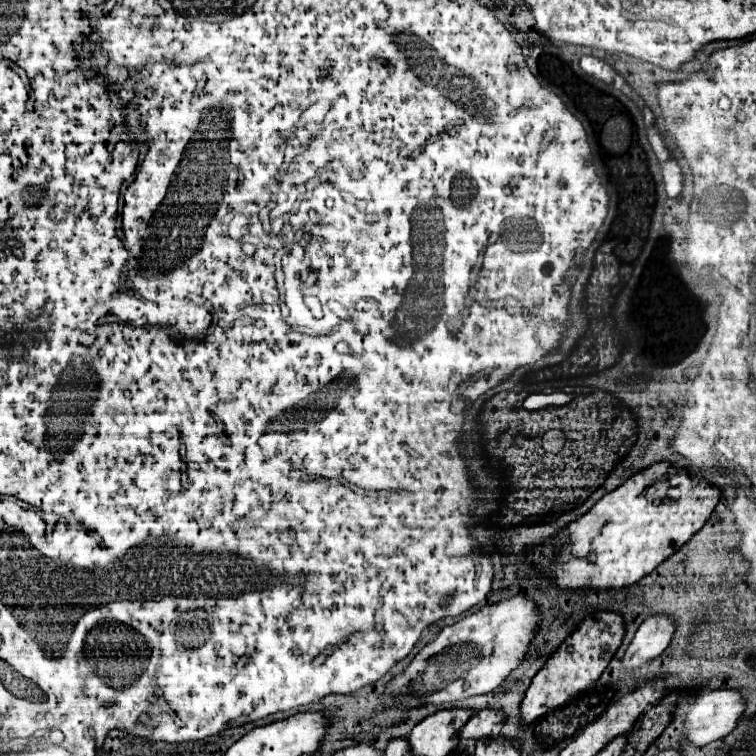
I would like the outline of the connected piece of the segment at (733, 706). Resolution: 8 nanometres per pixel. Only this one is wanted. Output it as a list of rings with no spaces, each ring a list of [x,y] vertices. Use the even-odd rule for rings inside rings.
[[[730,689],[704,691],[684,715],[688,743],[702,747],[726,737],[744,711],[744,699]]]

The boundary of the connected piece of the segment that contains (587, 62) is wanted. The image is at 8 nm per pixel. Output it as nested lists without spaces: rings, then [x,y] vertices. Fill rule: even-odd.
[[[582,57],[580,67],[582,67],[584,73],[588,73],[590,77],[596,77],[596,79],[600,79],[604,83],[612,83],[614,77],[616,77],[616,71],[608,63],[604,63],[604,61],[596,59],[596,57]]]

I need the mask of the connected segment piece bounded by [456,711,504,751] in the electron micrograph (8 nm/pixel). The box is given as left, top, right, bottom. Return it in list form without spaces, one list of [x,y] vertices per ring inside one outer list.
[[[480,711],[472,715],[472,719],[460,731],[456,751],[466,751],[470,739],[478,743],[478,741],[488,741],[492,737],[498,737],[502,731],[502,725],[504,725],[504,715],[496,711]]]

